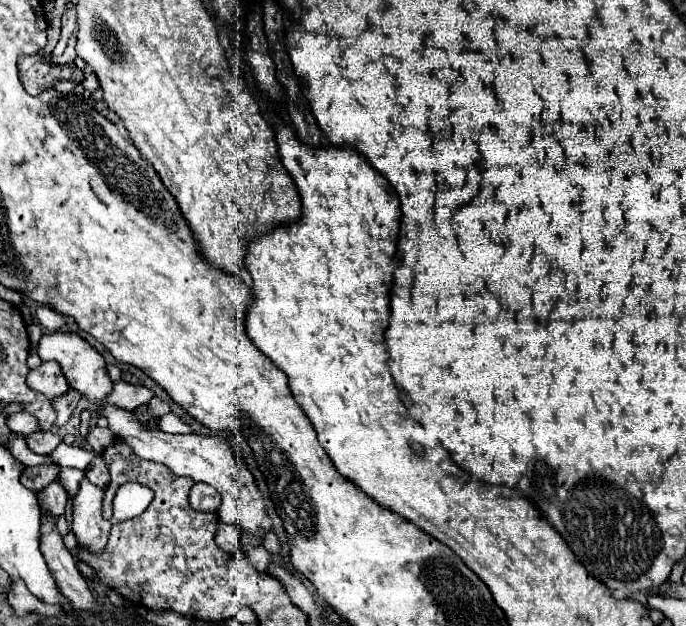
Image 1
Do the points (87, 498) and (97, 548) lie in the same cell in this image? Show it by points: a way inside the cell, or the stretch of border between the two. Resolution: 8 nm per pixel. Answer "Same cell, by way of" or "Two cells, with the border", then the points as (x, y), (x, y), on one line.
Same cell, by way of (84, 534)

